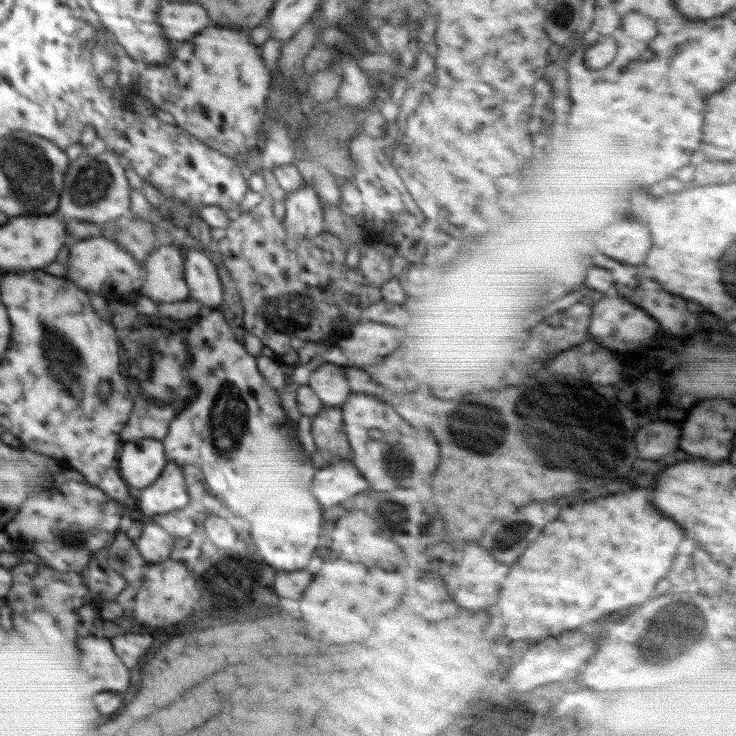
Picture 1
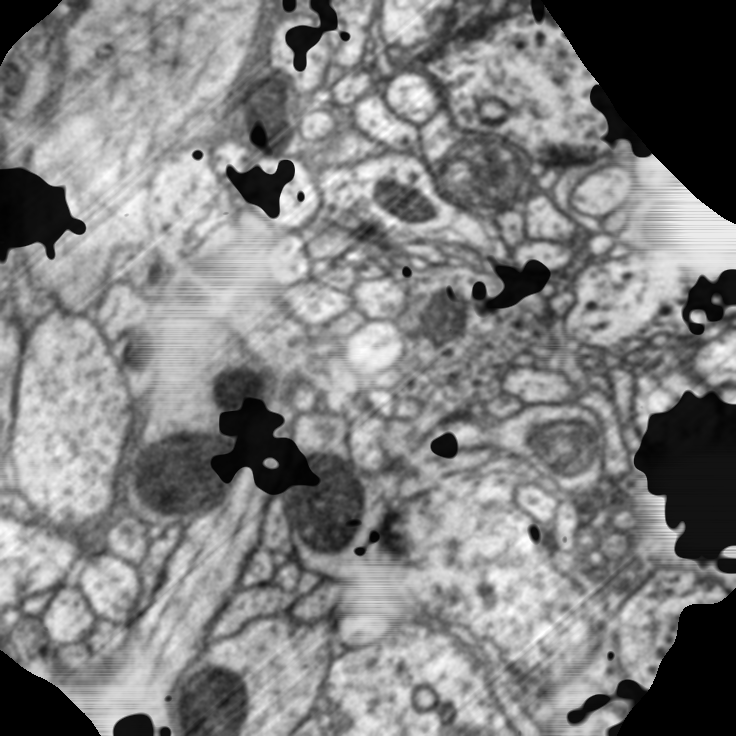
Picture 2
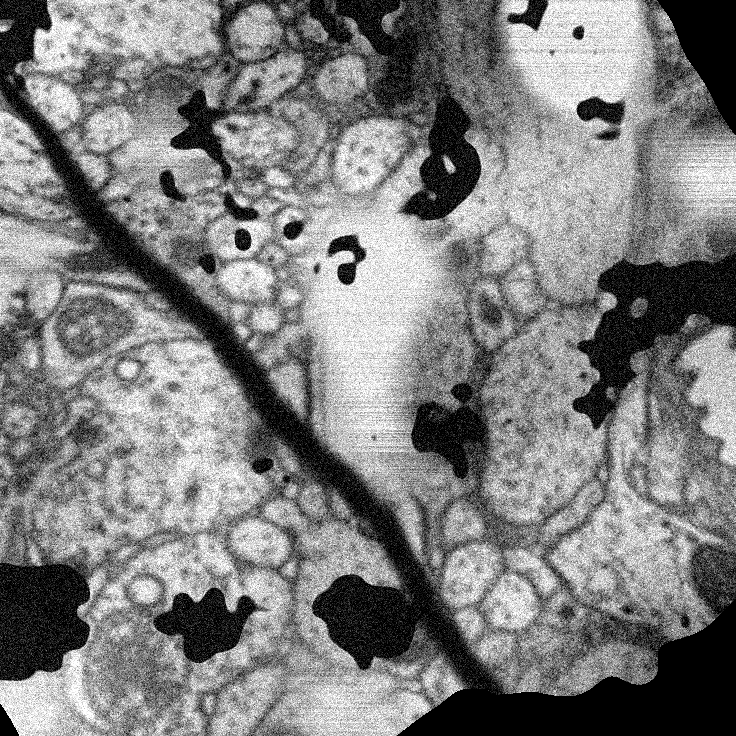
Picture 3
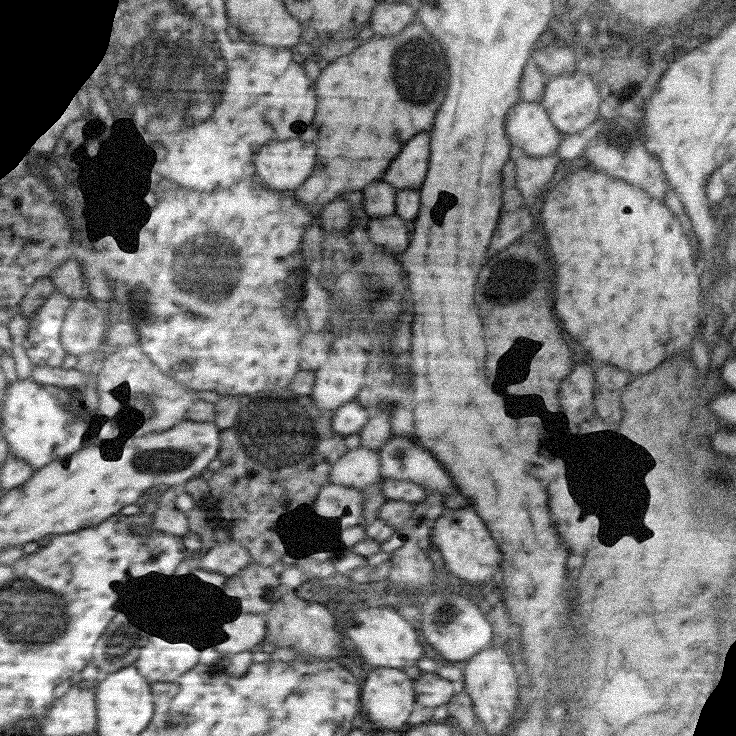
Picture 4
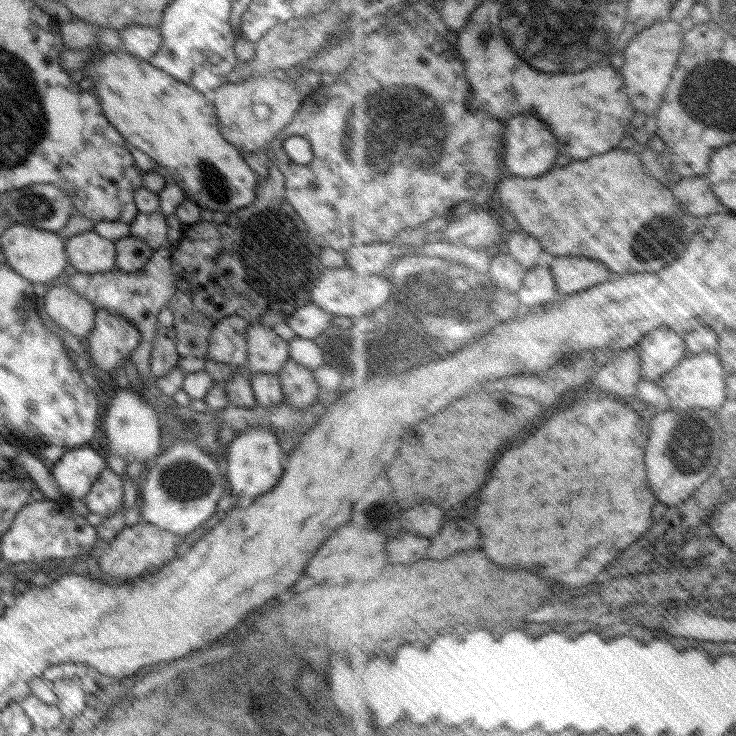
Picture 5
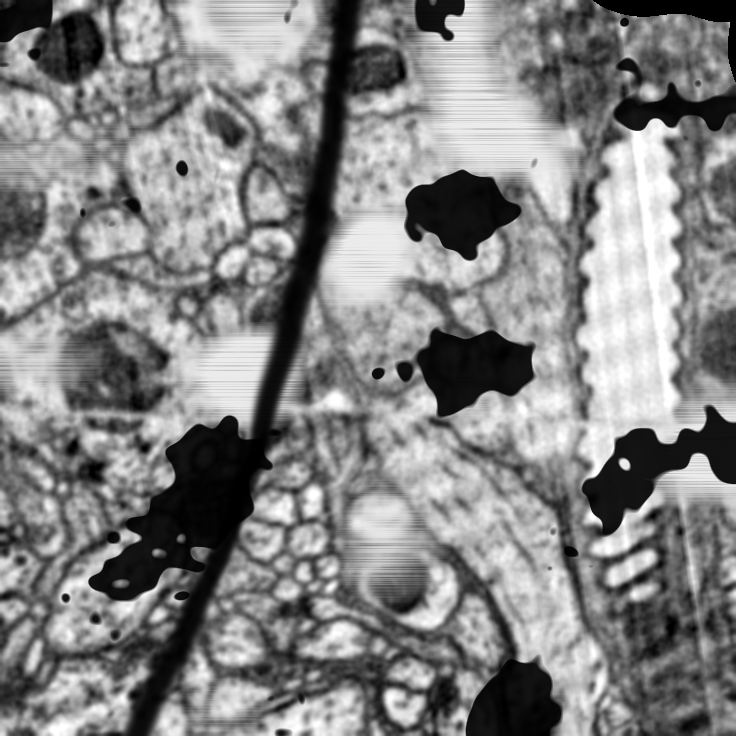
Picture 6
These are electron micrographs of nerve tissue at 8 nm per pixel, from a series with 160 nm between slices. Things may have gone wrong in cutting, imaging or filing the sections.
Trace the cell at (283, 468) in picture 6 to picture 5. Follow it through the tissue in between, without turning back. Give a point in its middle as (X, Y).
(300, 389)

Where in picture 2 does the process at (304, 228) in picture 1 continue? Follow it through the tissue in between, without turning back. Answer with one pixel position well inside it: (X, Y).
(531, 386)

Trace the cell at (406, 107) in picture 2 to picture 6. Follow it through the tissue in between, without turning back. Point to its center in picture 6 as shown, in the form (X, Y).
(404, 707)

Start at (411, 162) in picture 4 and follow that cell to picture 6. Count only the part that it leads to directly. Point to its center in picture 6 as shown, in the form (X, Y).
(266, 202)

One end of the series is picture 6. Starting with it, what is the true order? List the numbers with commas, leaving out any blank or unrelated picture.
6, 5, 4, 3, 2, 1

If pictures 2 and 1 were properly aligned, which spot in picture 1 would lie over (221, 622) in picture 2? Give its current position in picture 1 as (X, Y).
(677, 307)

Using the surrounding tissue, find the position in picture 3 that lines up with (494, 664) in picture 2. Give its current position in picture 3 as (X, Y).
(123, 561)

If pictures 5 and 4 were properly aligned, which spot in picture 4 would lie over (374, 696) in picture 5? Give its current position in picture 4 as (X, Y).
(712, 521)

